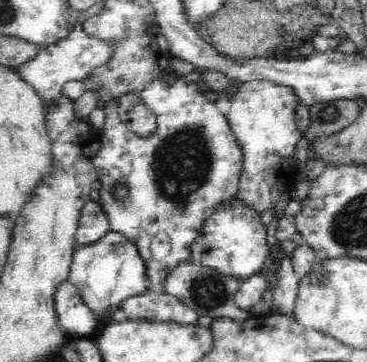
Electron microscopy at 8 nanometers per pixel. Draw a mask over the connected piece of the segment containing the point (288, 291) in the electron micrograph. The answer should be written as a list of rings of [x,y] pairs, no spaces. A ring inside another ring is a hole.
[[[286,240],[282,243],[284,248],[284,261],[277,272],[277,278],[274,279],[275,286],[272,292],[271,310],[280,315],[292,315],[297,296],[299,280],[292,269],[291,253],[296,247],[293,240]]]

